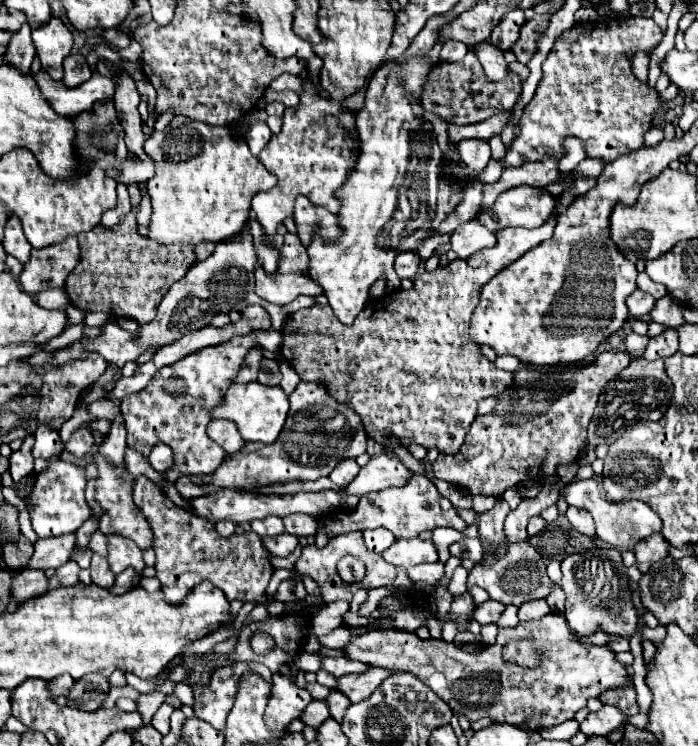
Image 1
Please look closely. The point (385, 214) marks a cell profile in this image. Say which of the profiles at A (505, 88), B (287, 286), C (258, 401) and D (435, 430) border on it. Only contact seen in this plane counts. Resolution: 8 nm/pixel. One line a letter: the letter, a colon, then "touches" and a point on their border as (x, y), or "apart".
A: touches (426, 81)
B: touches (307, 275)
C: apart
D: touches (353, 320)

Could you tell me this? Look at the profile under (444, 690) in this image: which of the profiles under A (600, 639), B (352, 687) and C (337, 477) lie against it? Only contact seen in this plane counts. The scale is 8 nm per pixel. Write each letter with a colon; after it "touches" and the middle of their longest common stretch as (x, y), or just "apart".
A: touches (588, 644)
B: touches (381, 667)
C: apart

